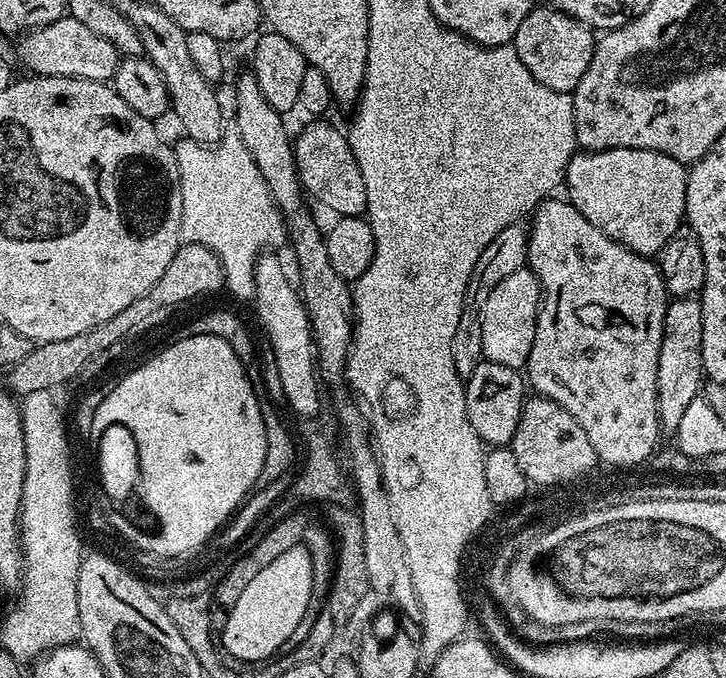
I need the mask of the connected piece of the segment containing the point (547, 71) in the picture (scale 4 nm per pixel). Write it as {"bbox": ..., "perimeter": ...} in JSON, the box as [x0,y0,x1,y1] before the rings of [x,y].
{"bbox":[514,6,596,93],"perimeter":[[[536,6],[530,14],[526,14],[526,18],[522,18],[514,47],[518,58],[522,58],[522,66],[526,66],[526,70],[530,70],[532,77],[542,82],[542,86],[555,92],[573,93],[578,82],[582,82],[582,74],[586,74],[586,66],[590,66],[596,42],[593,29],[581,20],[575,20],[551,6]]]}

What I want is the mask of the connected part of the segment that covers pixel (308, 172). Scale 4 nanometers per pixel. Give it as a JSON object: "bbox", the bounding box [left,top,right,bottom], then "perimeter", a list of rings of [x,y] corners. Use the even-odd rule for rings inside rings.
{"bbox":[294,118,366,217],"perimeter":[[[324,118],[313,119],[308,122],[312,124],[301,130],[300,137],[295,137],[294,151],[300,185],[313,201],[316,199],[322,207],[336,212],[332,214],[337,217],[363,215],[366,210],[366,188],[357,158],[347,135],[326,121]]]}

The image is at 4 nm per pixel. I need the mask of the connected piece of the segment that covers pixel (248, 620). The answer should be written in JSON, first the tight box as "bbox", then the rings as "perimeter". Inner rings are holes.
{"bbox":[218,543,312,662],"perimeter":[[[299,543],[286,550],[286,554],[278,554],[270,566],[258,570],[246,590],[242,590],[238,602],[227,609],[224,633],[218,636],[223,651],[236,662],[275,657],[302,621],[306,608],[310,606],[311,592],[312,554],[303,543]]]}

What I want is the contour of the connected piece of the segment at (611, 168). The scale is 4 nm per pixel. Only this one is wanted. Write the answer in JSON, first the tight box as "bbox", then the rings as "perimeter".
{"bbox":[564,148,687,258],"perimeter":[[[611,148],[601,152],[580,150],[570,158],[564,171],[567,199],[580,211],[582,218],[586,218],[586,222],[594,222],[602,234],[614,238],[622,246],[649,258],[655,257],[665,242],[682,227],[687,181],[685,165],[661,152],[641,148]]]}

